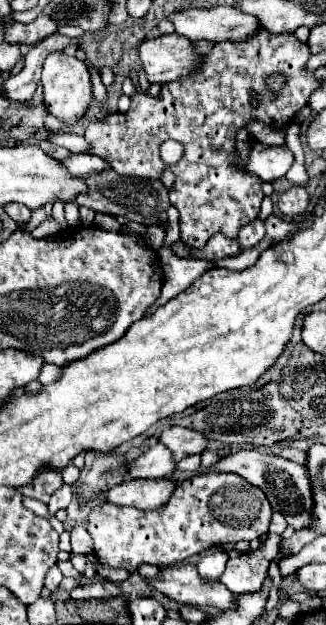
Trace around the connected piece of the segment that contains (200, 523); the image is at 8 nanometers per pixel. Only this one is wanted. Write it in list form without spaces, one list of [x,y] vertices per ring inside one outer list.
[[[197,473],[177,483],[171,499],[153,511],[141,511],[135,507],[121,507],[115,503],[97,505],[87,521],[87,531],[95,541],[95,557],[109,567],[123,567],[137,571],[141,563],[155,567],[167,567],[185,561],[189,555],[207,551],[213,545],[227,545],[239,541],[259,539],[267,533],[271,521],[271,505],[259,487],[253,487],[235,473]]]

